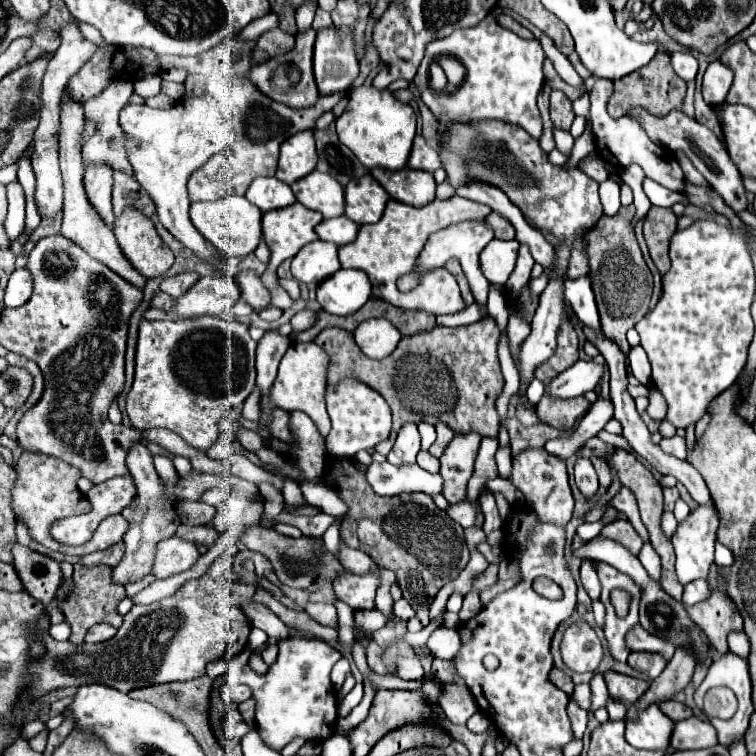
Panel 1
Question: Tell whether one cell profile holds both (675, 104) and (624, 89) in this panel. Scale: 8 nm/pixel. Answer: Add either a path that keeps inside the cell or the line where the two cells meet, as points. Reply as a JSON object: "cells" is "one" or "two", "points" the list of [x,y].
{"cells":"one","points":[[672,105]]}

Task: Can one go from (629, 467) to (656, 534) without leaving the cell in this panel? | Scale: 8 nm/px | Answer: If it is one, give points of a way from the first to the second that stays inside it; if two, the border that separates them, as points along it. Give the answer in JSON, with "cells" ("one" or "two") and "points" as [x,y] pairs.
{"cells":"one","points":[[647,500]]}

